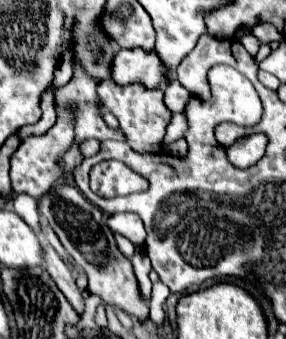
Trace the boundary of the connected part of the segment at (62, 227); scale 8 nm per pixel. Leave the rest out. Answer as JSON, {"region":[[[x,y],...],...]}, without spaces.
{"region":[[[64,184],[60,188],[52,188],[48,196],[40,198],[40,212],[48,220],[48,224],[58,234],[62,246],[66,252],[74,258],[76,266],[80,266],[88,276],[88,292],[102,298],[104,304],[110,304],[114,308],[124,310],[132,316],[136,322],[148,320],[148,302],[142,298],[138,280],[134,276],[134,268],[130,258],[126,258],[106,224],[106,216],[96,208],[92,202],[84,198],[84,194],[70,184]]]}

